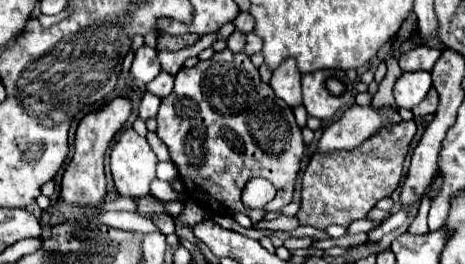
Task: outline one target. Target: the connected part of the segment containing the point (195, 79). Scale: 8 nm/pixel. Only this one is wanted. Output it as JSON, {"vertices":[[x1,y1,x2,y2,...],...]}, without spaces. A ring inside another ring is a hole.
{"vertices":[[231,50,215,52,209,60,199,62,193,68,181,68,175,76,173,92,163,98,157,112,157,134,169,148,169,156,179,170,179,178,185,184,185,196,207,206,213,212,243,212,251,222,263,220,267,210,281,210,293,200,295,178,303,158,301,128,295,122,293,110,275,96,269,84,263,84,257,68,247,54,233,54],[251,178,265,178,277,188,277,196,263,210,245,210,241,202,241,190]]}

